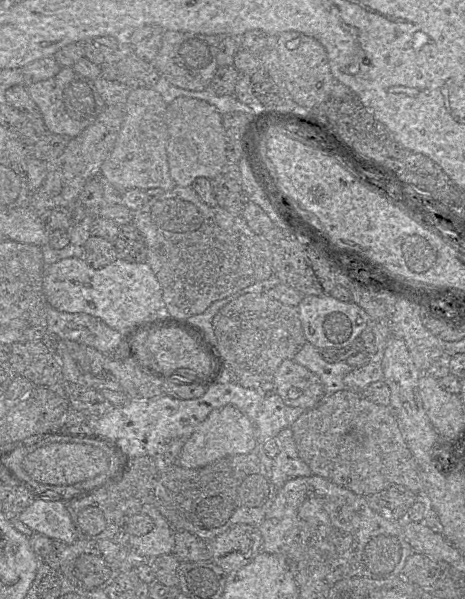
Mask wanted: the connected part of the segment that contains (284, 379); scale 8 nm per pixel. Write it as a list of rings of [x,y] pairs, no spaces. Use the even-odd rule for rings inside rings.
[[[290,359],[279,365],[273,383],[283,403],[293,408],[312,409],[326,396],[319,377]]]

